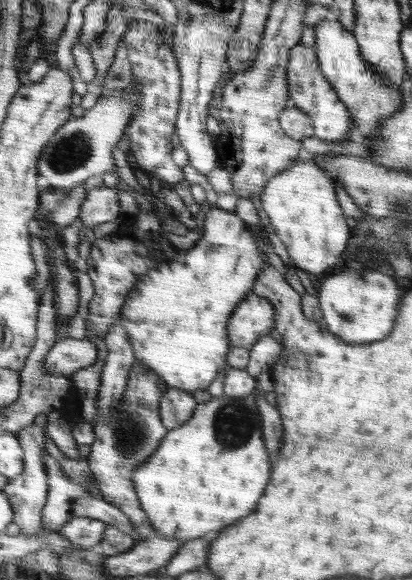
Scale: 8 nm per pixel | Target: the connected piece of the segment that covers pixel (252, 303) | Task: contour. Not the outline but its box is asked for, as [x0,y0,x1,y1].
[228,293,276,349]

